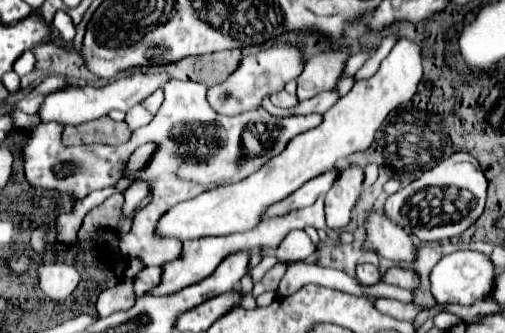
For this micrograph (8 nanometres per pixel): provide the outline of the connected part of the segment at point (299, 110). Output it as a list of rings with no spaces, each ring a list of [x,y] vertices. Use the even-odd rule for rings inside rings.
[[[330,90],[330,92],[318,94],[318,96],[310,98],[310,100],[298,102],[296,106],[286,108],[286,110],[284,110],[284,108],[278,108],[278,106],[274,106],[274,104],[270,104],[268,100],[264,102],[264,108],[266,108],[270,114],[274,114],[274,116],[298,116],[298,114],[312,114],[312,112],[324,114],[336,100],[338,100],[338,94],[336,94],[334,90]]]

